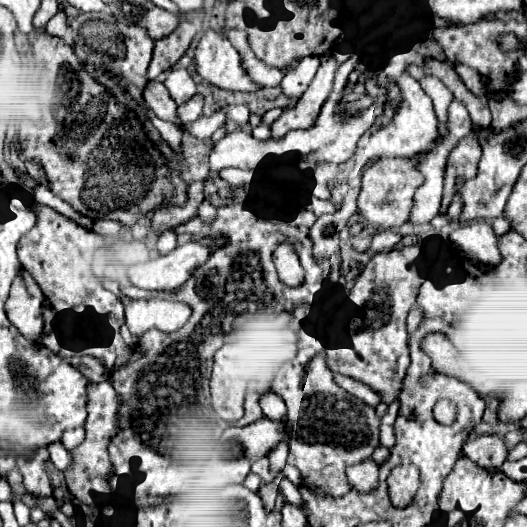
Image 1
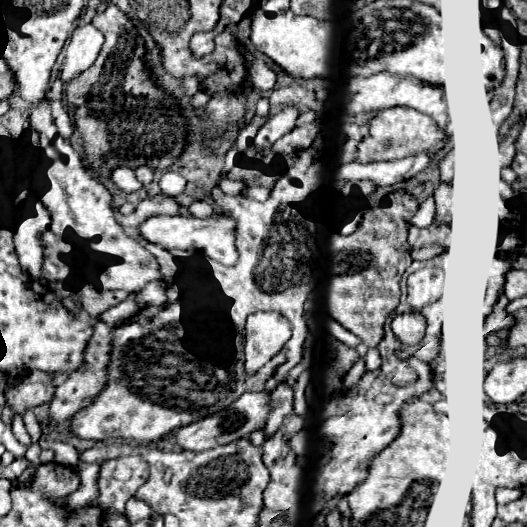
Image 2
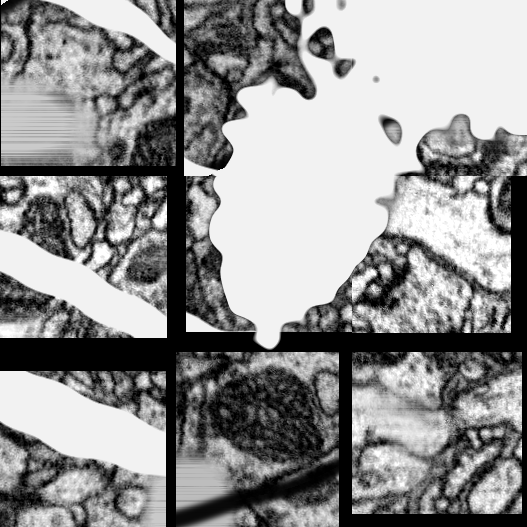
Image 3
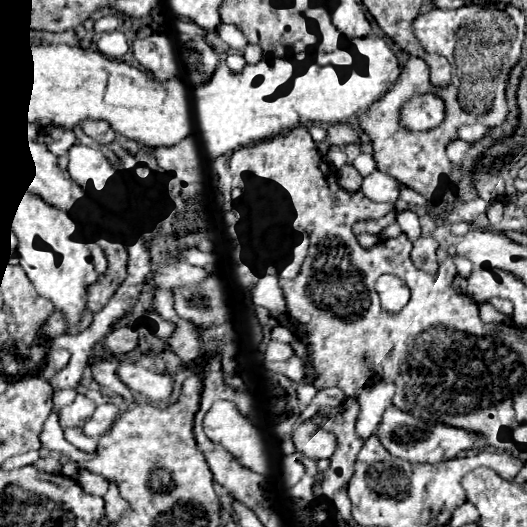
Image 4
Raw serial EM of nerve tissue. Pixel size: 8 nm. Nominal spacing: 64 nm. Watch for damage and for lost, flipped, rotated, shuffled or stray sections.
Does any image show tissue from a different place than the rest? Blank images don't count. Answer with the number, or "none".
none

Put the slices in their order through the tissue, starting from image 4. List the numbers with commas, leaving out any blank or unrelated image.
4, 3, 2, 1

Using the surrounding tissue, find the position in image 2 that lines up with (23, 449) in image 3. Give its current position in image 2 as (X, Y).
(101, 193)

